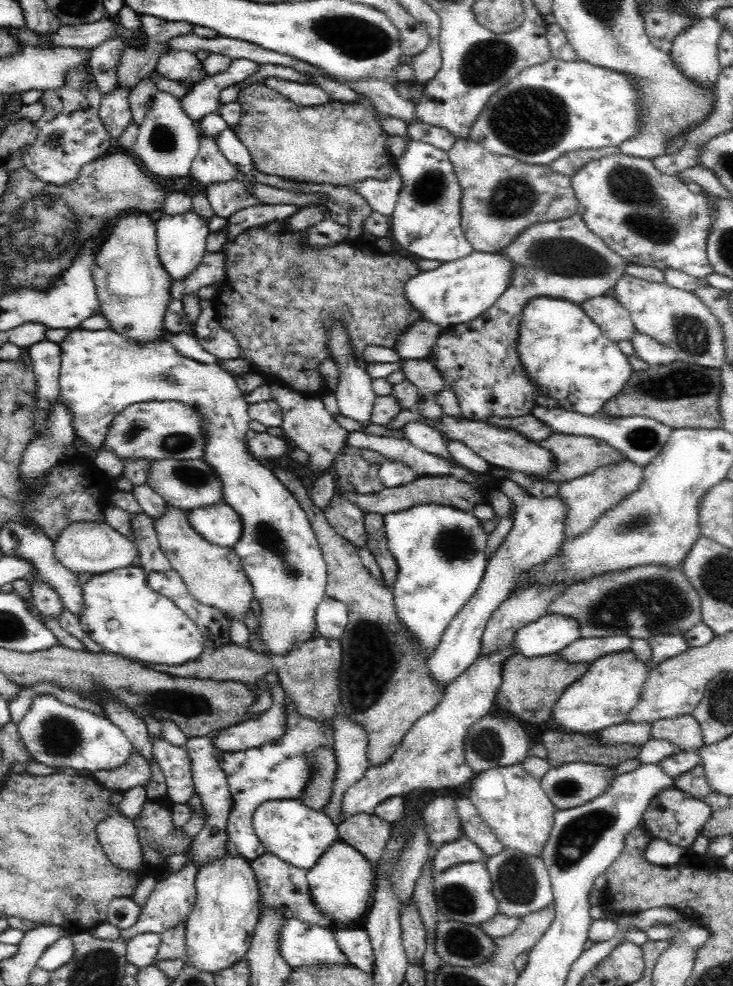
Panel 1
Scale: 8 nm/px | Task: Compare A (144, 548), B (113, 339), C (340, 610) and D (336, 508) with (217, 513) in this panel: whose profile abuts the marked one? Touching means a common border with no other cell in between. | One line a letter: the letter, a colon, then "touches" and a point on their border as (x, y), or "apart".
A: apart
B: touches (241, 521)
C: apart
D: apart

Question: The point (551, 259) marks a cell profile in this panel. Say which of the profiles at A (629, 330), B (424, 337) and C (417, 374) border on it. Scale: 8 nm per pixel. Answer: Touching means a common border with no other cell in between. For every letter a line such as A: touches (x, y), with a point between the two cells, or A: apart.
A: touches (595, 296)
B: touches (436, 340)
C: touches (441, 377)

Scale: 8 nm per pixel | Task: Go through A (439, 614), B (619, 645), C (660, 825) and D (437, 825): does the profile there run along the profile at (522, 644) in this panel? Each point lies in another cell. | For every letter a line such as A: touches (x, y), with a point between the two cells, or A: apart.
A: apart
B: touches (569, 643)
C: apart
D: apart

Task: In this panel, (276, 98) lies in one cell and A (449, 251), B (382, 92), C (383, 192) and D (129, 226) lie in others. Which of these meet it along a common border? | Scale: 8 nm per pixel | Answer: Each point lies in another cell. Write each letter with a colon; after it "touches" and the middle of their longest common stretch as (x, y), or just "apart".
A: touches (382, 127)
B: touches (369, 99)
C: touches (375, 179)
D: apart

